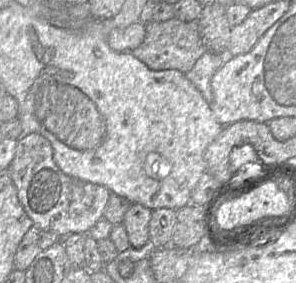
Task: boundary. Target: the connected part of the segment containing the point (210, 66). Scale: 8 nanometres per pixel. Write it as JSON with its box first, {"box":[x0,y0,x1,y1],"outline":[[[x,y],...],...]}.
{"box":[185,52,226,106],"outline":[[[206,52],[197,60],[194,67],[185,74],[194,86],[201,92],[210,106],[212,101],[211,79],[221,68],[226,59],[226,54]]]}

